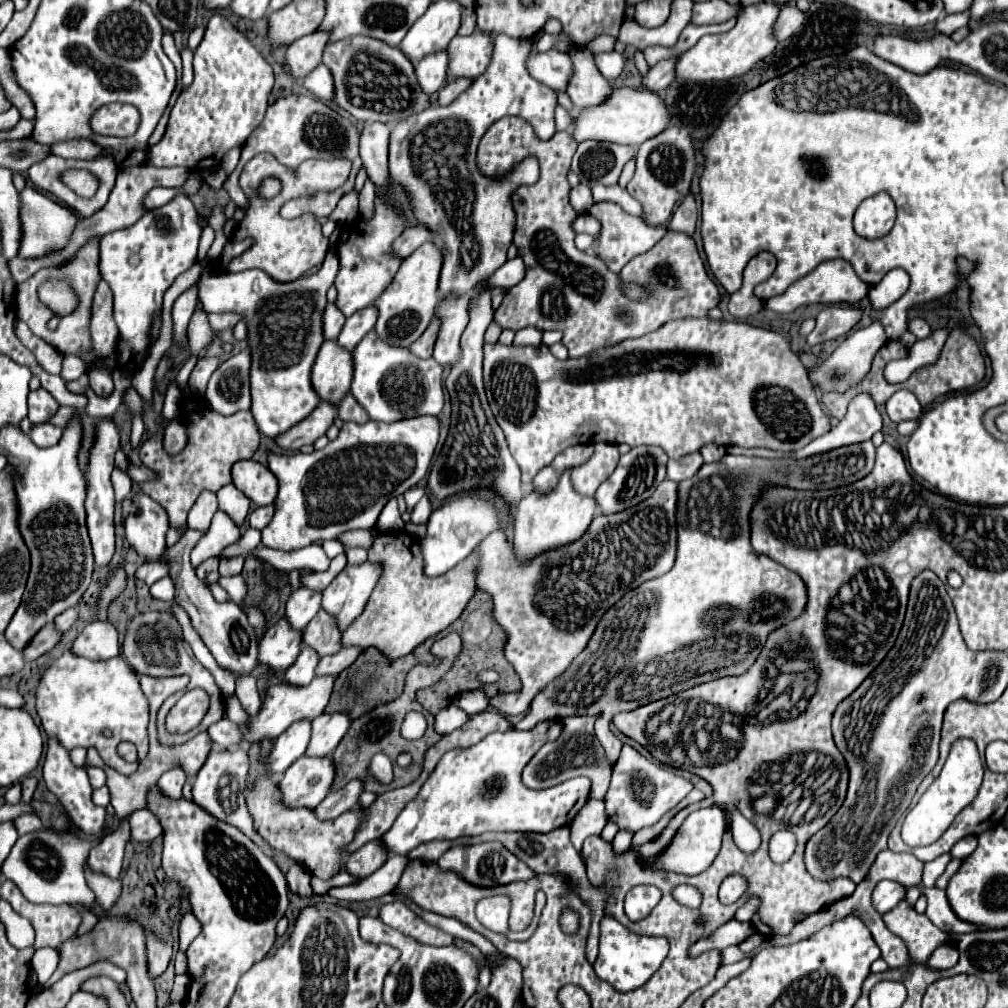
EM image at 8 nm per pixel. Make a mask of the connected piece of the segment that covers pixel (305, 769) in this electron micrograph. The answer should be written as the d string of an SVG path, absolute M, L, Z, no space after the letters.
M299 757L281 777L281 803L289 809L317 807L333 783L333 765L321 759Z

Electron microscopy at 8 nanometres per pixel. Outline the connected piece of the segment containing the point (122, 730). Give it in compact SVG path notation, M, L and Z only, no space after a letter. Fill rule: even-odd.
M67 651L63 657L59 657L59 659L43 673L43 679L41 679L39 687L37 687L37 713L39 713L39 717L41 717L41 723L43 723L43 729L47 731L47 735L59 737L59 741L65 745L67 751L71 751L73 747L85 747L85 749L95 747L95 749L99 751L101 759L105 761L105 765L109 765L111 769L115 769L115 771L119 771L119 773L123 773L123 775L131 775L131 773L137 769L139 761L147 755L147 749L149 749L149 737L147 737L149 701L147 701L147 697L143 695L143 691L141 691L141 687L139 687L139 675L129 667L129 663L127 663L121 655L119 655L119 657L113 657L113 659L109 659L109 661L91 661L91 659L85 659L85 657L77 657L73 651ZM103 729L111 729L111 731L113 731L113 737L103 737ZM121 741L129 741L129 743L133 743L133 745L137 747L137 753L139 753L139 761L137 761L137 763L127 763L127 761L117 753L117 745L119 745Z

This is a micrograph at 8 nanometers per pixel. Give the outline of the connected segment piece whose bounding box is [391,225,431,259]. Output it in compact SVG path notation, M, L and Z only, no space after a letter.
M415 225L415 227L407 227L395 241L393 241L393 255L397 257L409 257L419 245L423 245L425 241L431 241L431 233L429 229Z

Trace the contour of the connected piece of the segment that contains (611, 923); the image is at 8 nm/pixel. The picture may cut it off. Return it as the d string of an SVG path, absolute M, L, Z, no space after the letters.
M605 913L605 917L601 919L599 955L593 969L599 979L610 983L618 991L633 991L649 981L649 977L667 957L667 951L669 951L669 943L663 937L647 937L647 935L631 933L627 927L623 927L619 921L615 921Z

